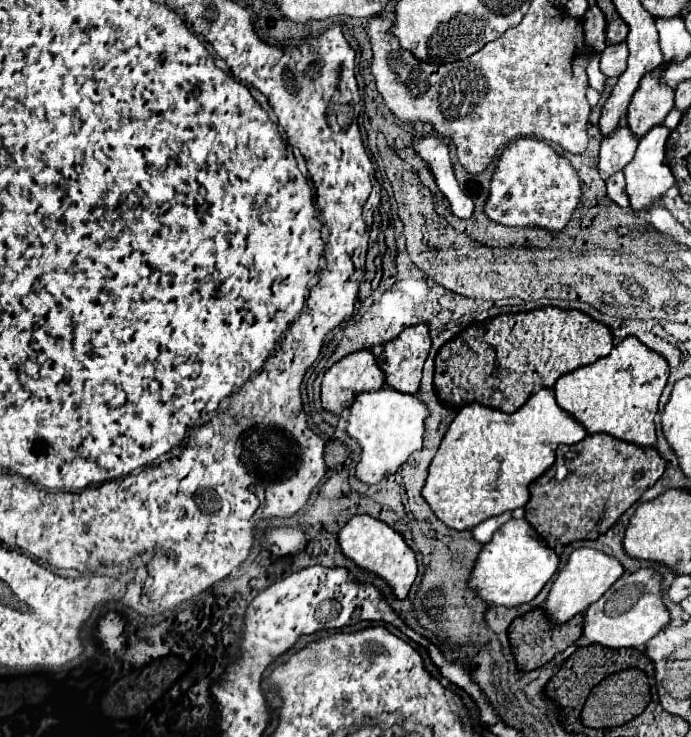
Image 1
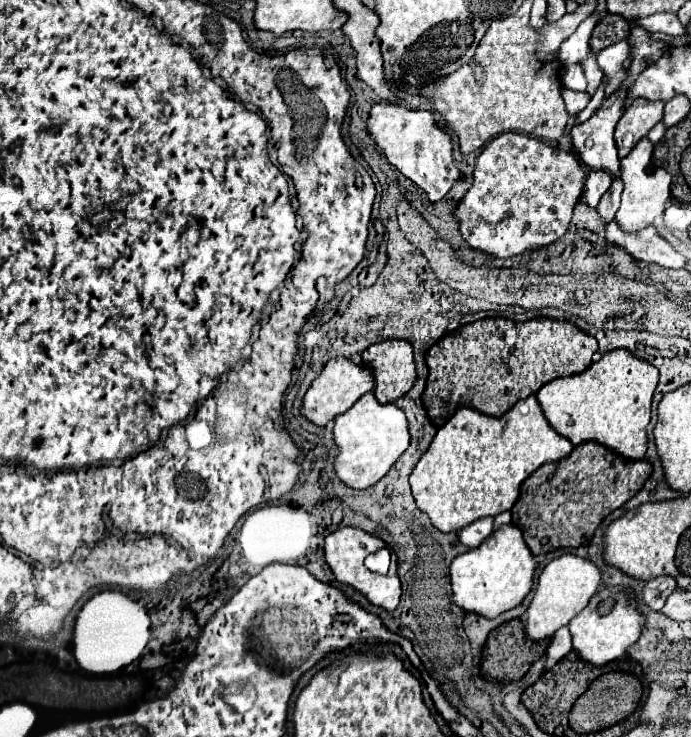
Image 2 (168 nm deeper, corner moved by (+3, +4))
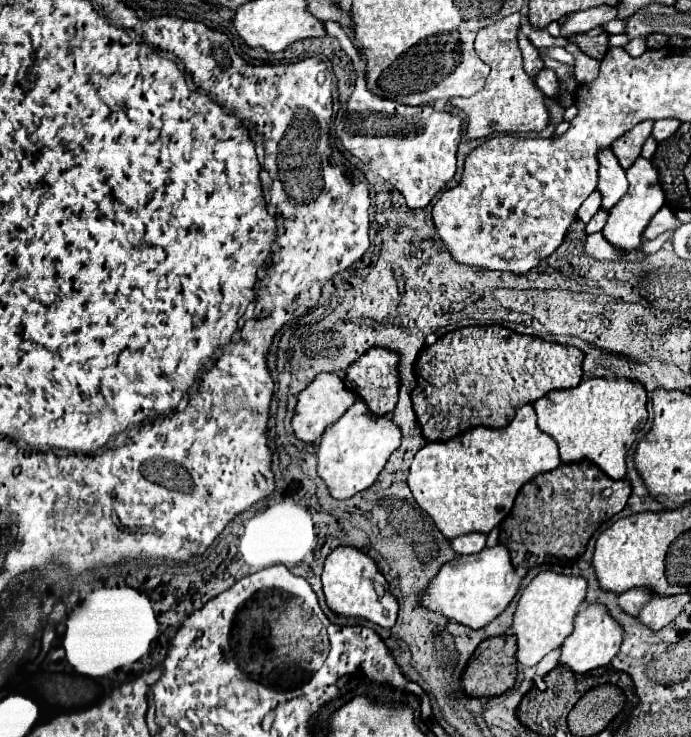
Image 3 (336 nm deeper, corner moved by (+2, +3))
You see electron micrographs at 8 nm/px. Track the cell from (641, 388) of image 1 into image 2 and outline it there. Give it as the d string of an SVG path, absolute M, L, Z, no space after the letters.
M609 351L607 357L601 357L597 363L593 363L589 369L575 377L563 377L547 383L539 393L537 401L543 409L545 419L549 425L561 435L567 437L573 445L593 441L599 443L619 457L627 461L639 461L645 457L647 451L647 425L649 425L649 409L651 409L651 399L653 391L657 387L659 373L653 365L647 365L645 361L639 361L637 357L631 357L627 351Z

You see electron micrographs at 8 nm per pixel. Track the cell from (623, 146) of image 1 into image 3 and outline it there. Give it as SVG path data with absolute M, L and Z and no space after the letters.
M594 190L594 194L590 194L590 198L584 200L584 204L578 210L578 218L582 222L588 222L600 210L600 198L602 198L602 194L598 190Z

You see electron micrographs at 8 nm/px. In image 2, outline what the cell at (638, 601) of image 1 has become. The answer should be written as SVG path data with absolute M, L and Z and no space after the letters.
M619 587L601 589L589 601L589 605L571 619L569 631L573 637L573 651L589 665L601 667L609 661L625 657L625 651L639 639L643 629L643 615L635 609L633 593Z

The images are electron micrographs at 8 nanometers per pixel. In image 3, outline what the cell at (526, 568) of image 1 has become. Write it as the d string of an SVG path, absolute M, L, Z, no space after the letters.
M496 544L494 548L486 546L478 554L456 556L452 562L446 562L446 566L428 586L428 592L424 594L424 606L476 630L490 624L498 614L506 610L506 606L518 594L520 582L522 576L512 566L508 548L500 544Z

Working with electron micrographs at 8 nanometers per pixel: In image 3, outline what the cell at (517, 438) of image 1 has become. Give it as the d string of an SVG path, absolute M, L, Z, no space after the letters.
M532 404L518 408L514 420L504 428L486 428L476 426L470 428L446 442L428 442L412 460L408 486L412 490L414 500L422 510L430 514L438 530L448 538L456 538L468 532L484 532L488 534L494 526L498 526L512 510L514 498L518 490L532 480L538 472L548 472L560 466L560 454L556 442L544 434L536 424L536 412Z

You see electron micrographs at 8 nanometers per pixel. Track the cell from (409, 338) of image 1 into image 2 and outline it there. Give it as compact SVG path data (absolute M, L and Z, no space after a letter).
M387 339L361 353L363 365L373 371L375 397L379 403L395 403L415 383L413 347L409 341Z

